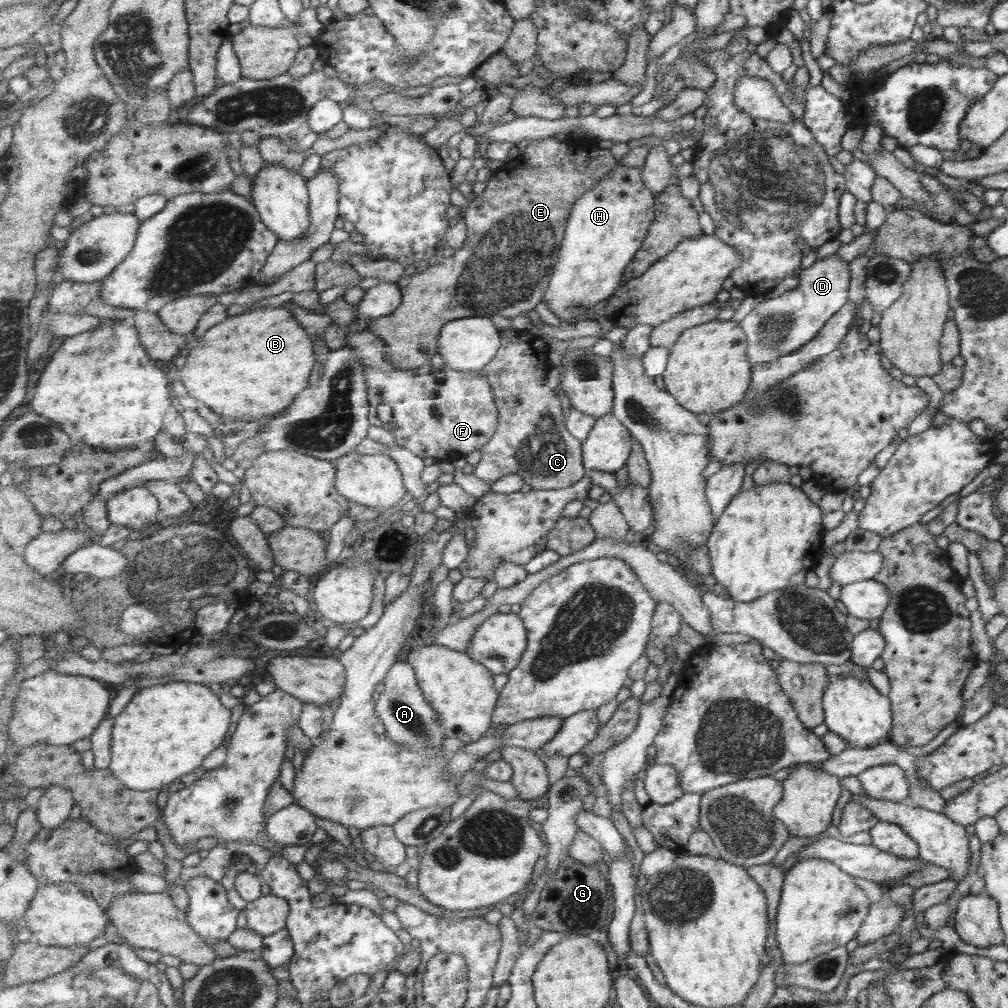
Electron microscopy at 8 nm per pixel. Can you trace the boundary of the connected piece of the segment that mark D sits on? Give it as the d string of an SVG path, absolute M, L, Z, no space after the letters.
M837 254L816 259L808 269L799 272L799 283L793 290L759 302L738 323L748 339L748 360L751 365L771 362L791 354L808 343L825 322L847 302L849 272Z

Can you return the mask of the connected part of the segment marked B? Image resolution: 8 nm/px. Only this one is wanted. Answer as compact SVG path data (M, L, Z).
M283 306L255 309L249 314L236 315L217 324L201 338L199 346L193 348L191 345L185 364L176 377L189 390L189 396L205 402L213 412L231 421L255 422L269 414L278 416L281 410L291 406L299 392L309 386L309 378L315 368L313 342L297 317Z

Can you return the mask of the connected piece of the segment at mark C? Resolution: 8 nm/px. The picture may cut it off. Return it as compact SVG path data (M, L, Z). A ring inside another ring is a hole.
M510 327L501 331L502 345L498 355L487 367L484 368L485 376L492 385L495 403L500 413L500 426L492 439L484 446L481 460L474 467L473 474L485 481L492 490L502 476L518 474L525 480L527 489L532 490L557 490L572 487L587 476L589 471L584 467L582 442L569 432L566 424L566 414L561 408L561 398L555 390L543 385L545 365L549 364L546 354L550 348L542 336L530 331L521 331Z

